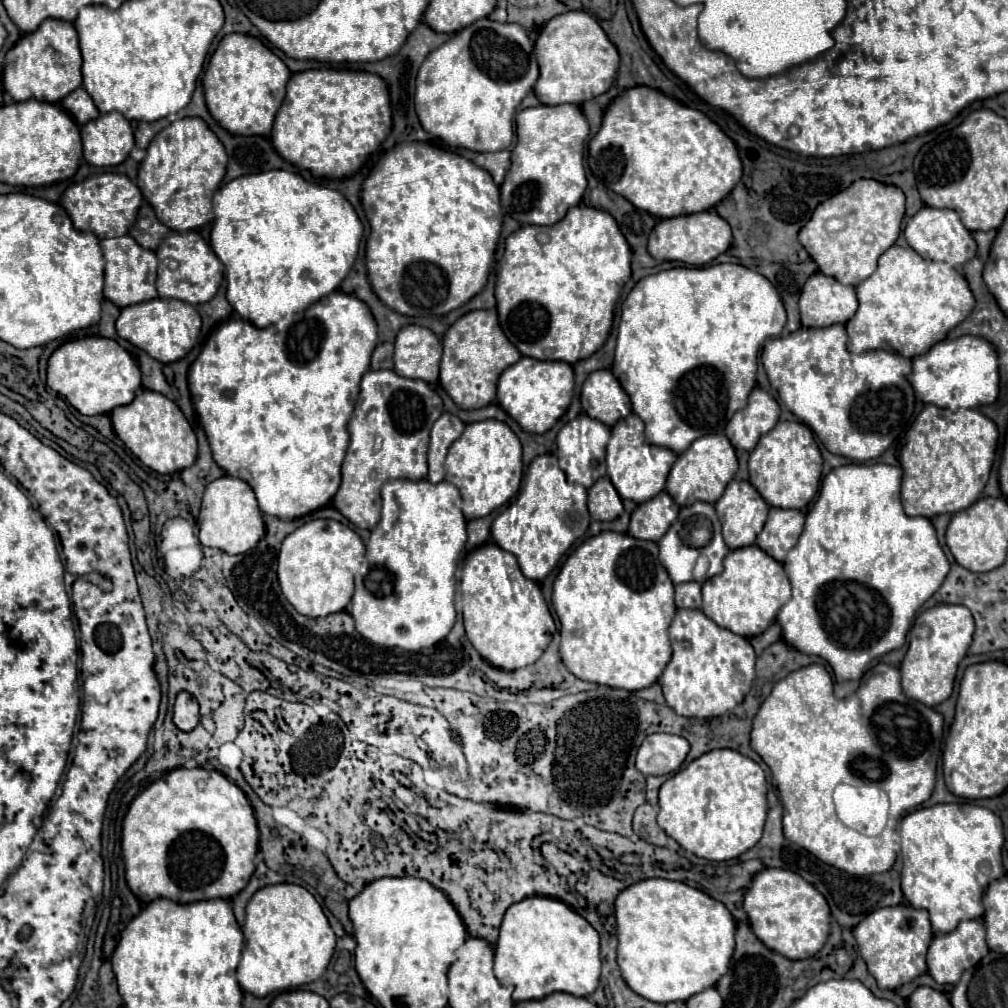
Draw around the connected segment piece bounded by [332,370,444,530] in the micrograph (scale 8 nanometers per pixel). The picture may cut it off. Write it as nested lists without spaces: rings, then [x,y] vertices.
[[[376,370],[376,372],[366,372],[362,378],[360,386],[360,396],[356,400],[352,418],[348,422],[348,432],[350,432],[350,446],[342,464],[342,484],[340,490],[336,492],[332,504],[334,508],[346,516],[354,526],[372,530],[378,524],[380,518],[380,486],[388,480],[396,478],[410,478],[410,480],[422,480],[428,474],[428,464],[426,464],[426,452],[428,452],[428,440],[430,440],[430,430],[432,424],[440,418],[444,412],[442,408],[442,398],[422,380],[410,380],[398,376],[394,370]]]

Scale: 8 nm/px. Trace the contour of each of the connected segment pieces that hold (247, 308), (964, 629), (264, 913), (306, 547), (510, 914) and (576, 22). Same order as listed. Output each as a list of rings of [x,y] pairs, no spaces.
[[[286,170],[240,176],[216,190],[212,206],[216,218],[210,244],[226,266],[226,298],[232,304],[230,318],[244,318],[258,328],[272,326],[286,314],[306,310],[306,306],[338,290],[356,260],[364,234],[360,218],[340,192],[306,182],[300,174]]]
[[[938,604],[922,612],[910,630],[910,646],[902,660],[902,690],[930,708],[948,700],[954,690],[954,678],[960,660],[966,656],[974,634],[974,618],[966,606]]]
[[[274,884],[258,890],[246,906],[246,924],[242,932],[244,932],[246,946],[236,968],[236,978],[242,990],[256,998],[266,998],[268,994],[274,994],[274,992],[288,992],[302,984],[310,984],[322,978],[322,974],[326,972],[326,966],[332,960],[334,946],[336,946],[336,936],[320,904],[306,888],[298,884]]]
[[[312,520],[288,534],[278,551],[277,577],[286,600],[304,616],[322,618],[342,612],[356,584],[368,572],[366,544],[354,530],[336,520]]]
[[[530,896],[506,910],[494,950],[494,976],[502,986],[514,988],[514,1002],[540,1000],[552,992],[590,996],[598,986],[600,966],[598,932],[564,902]]]
[[[586,12],[558,14],[546,22],[536,40],[534,54],[540,66],[540,78],[534,86],[534,94],[546,106],[558,106],[566,102],[582,104],[608,92],[620,62],[614,44],[608,40],[600,24]]]

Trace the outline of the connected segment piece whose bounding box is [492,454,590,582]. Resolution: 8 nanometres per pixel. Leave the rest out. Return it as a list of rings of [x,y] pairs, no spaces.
[[[544,454],[528,465],[518,496],[492,522],[492,540],[516,556],[526,578],[542,582],[572,544],[584,536],[588,526],[587,489],[580,484],[570,484],[558,466],[558,458]]]

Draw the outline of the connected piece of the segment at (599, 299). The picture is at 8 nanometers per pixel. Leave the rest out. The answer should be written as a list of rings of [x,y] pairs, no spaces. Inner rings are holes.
[[[592,206],[570,208],[568,214],[554,226],[522,226],[522,228],[518,228],[516,232],[512,232],[506,238],[506,250],[498,264],[496,275],[495,298],[498,302],[498,318],[500,318],[500,326],[506,334],[506,338],[520,350],[522,356],[530,356],[536,360],[558,360],[558,362],[566,362],[566,364],[576,364],[578,360],[592,356],[606,342],[606,338],[610,334],[616,300],[620,298],[624,284],[630,280],[630,258],[632,258],[630,246],[624,240],[622,232],[618,230],[618,224],[614,222],[614,218],[608,212],[596,210]]]

